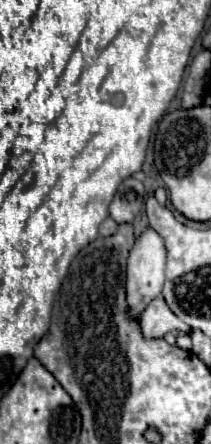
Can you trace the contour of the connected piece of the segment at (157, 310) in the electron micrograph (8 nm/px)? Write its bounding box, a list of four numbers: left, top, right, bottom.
[140,297,192,337]

